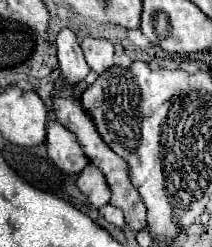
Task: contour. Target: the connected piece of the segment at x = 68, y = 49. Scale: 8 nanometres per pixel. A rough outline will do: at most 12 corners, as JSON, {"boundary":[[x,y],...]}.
{"boundary":[[70,28],[56,36],[62,76],[72,84],[90,72]]}

